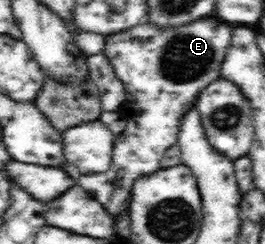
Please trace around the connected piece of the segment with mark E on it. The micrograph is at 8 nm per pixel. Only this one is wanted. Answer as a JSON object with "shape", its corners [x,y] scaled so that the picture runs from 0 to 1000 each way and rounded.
{"shape":[[[770,74],[770,90],[740,82],[668,107],[592,107],[551,82],[494,119],[400,148],[389,213],[479,377],[449,459],[479,516],[438,557],[408,705],[306,717],[294,762],[355,820],[385,828],[430,893],[460,861],[487,861],[506,742],[608,693],[604,656],[642,598],[668,594],[679,500],[740,426],[755,373],[838,320],[834,270],[872,184],[875,135],[875,107],[853,90]]]}

